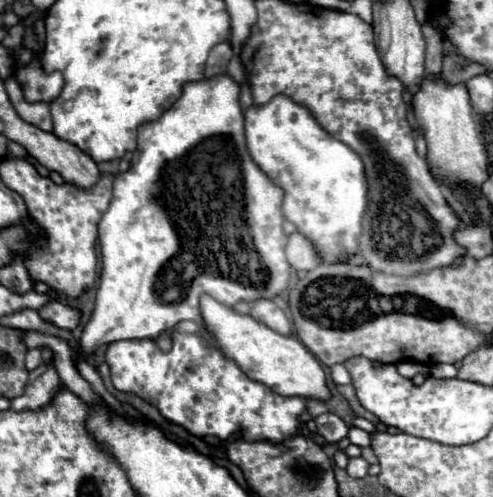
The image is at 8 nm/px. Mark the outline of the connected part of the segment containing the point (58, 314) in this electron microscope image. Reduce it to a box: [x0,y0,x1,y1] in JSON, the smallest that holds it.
[40,300,82,330]

